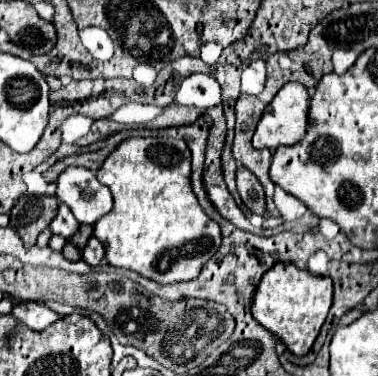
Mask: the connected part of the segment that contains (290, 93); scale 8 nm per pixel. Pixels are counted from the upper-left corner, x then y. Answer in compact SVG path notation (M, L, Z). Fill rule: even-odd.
M286 82L264 110L252 144L254 148L278 148L296 144L308 122L308 92L298 82Z

